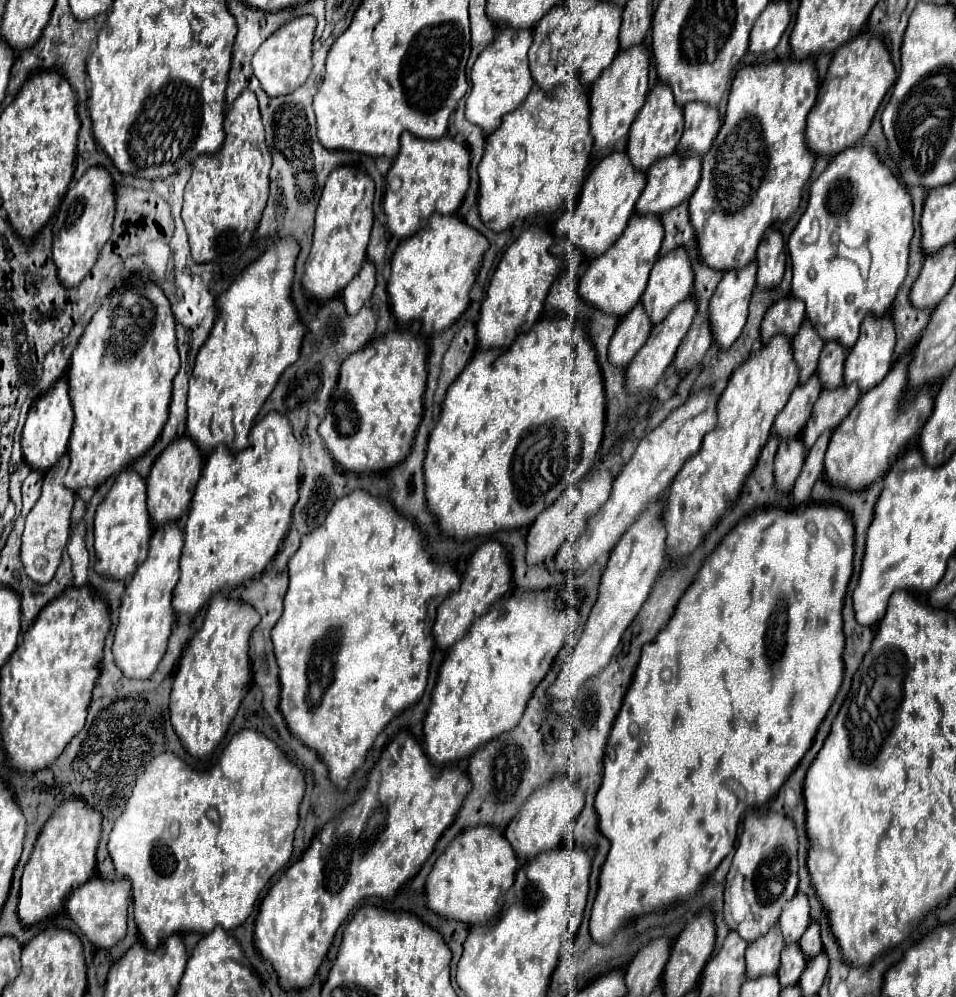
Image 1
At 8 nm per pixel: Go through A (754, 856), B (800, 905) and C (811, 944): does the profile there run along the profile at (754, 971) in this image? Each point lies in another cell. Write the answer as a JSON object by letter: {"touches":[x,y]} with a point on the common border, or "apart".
{"A":{"touches":[763,934]},"B":{"touches":[781,934]},"C":"apart"}

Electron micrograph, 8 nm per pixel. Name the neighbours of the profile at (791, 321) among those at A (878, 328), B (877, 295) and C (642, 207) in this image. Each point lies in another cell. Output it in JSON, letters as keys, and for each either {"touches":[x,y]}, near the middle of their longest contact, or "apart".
{"A":"apart","B":{"touches":[802,302]},"C":"apart"}

